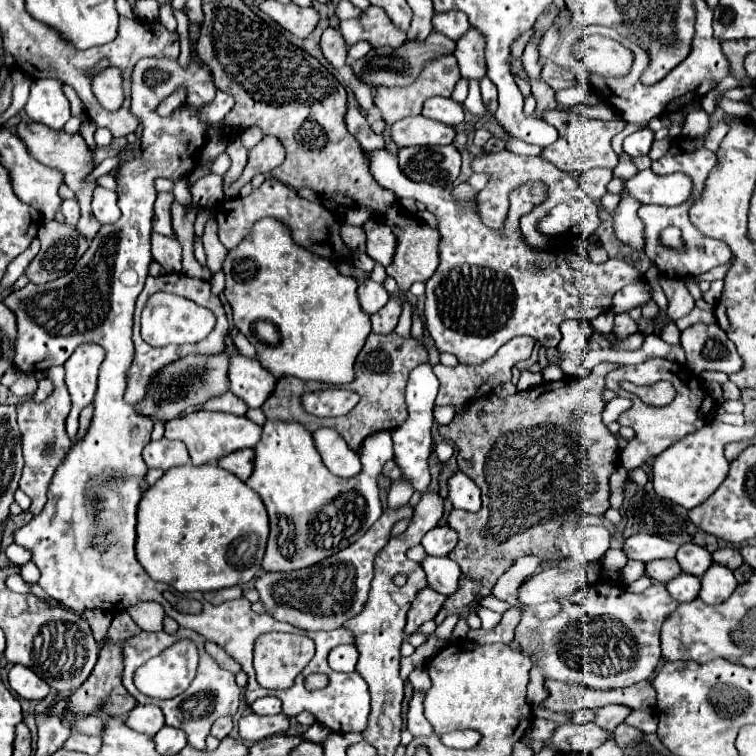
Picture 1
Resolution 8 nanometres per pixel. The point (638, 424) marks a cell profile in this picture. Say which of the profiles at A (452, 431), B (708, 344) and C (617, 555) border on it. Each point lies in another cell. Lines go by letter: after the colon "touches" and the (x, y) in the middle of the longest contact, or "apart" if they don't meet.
A: touches (606, 375)
B: touches (690, 369)
C: apart

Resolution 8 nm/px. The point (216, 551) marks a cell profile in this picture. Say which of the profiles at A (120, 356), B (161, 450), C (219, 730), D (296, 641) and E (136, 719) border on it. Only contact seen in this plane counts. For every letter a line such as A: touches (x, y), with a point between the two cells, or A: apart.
A: touches (135, 542)
B: touches (176, 465)
C: apart
D: apart
E: apart

